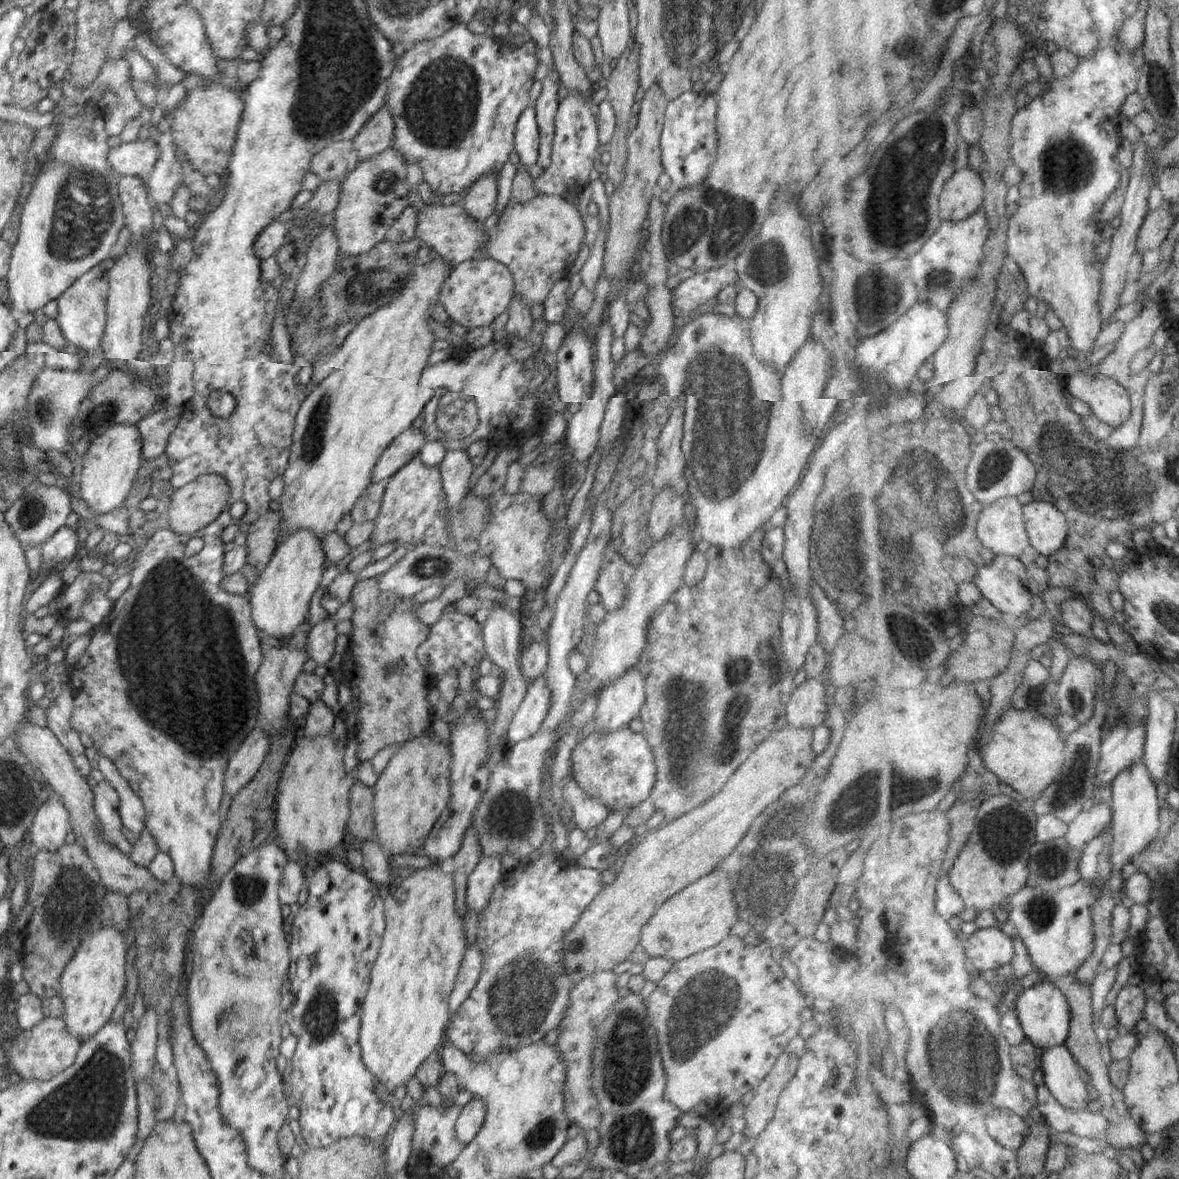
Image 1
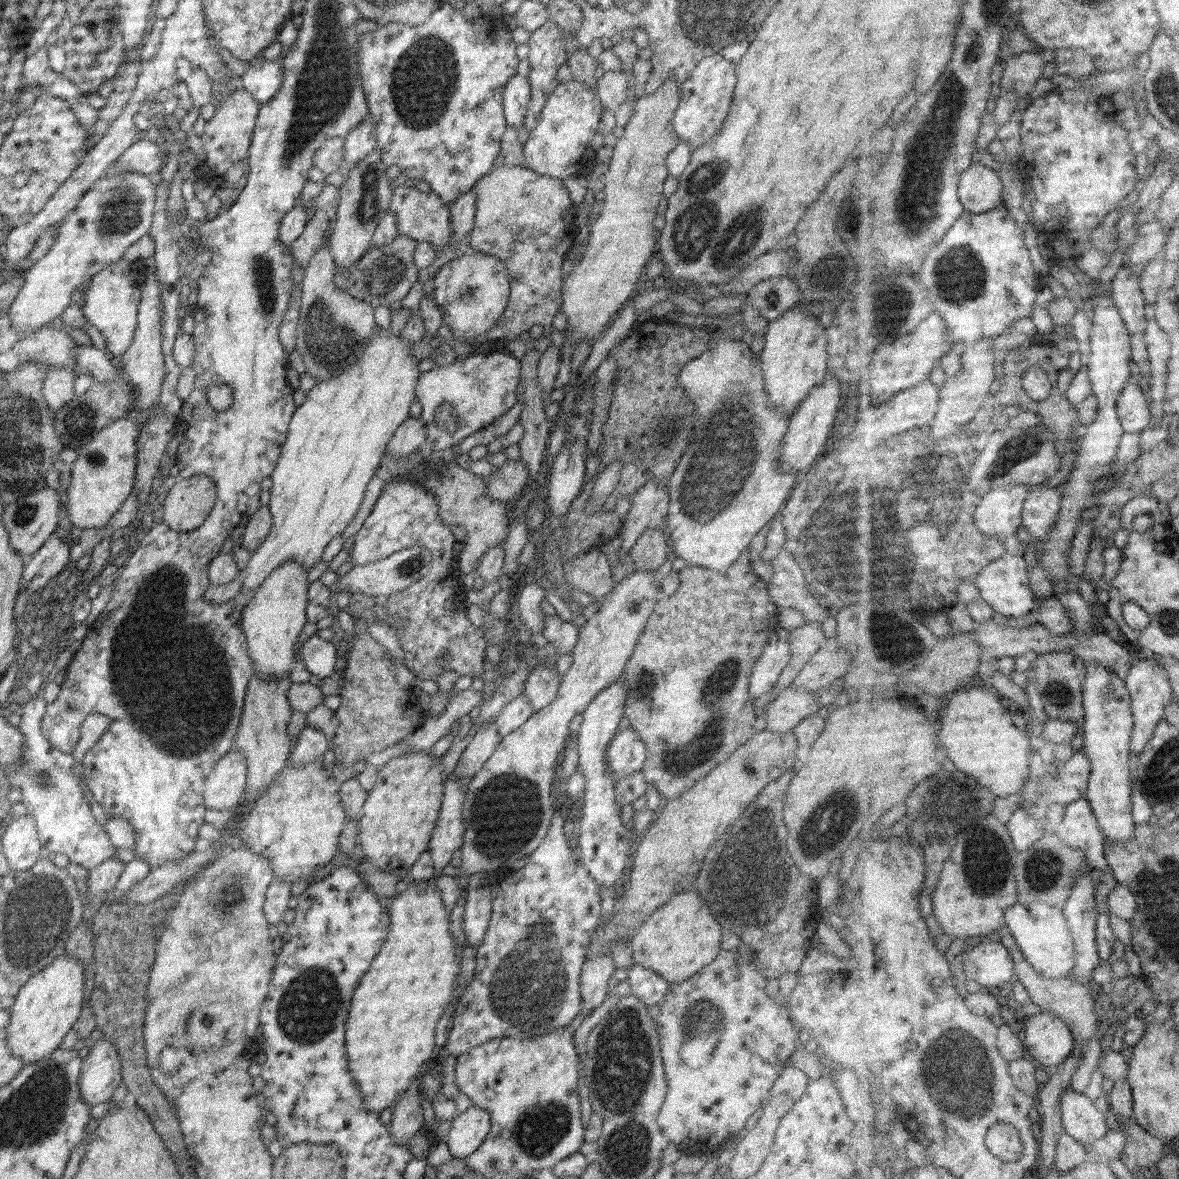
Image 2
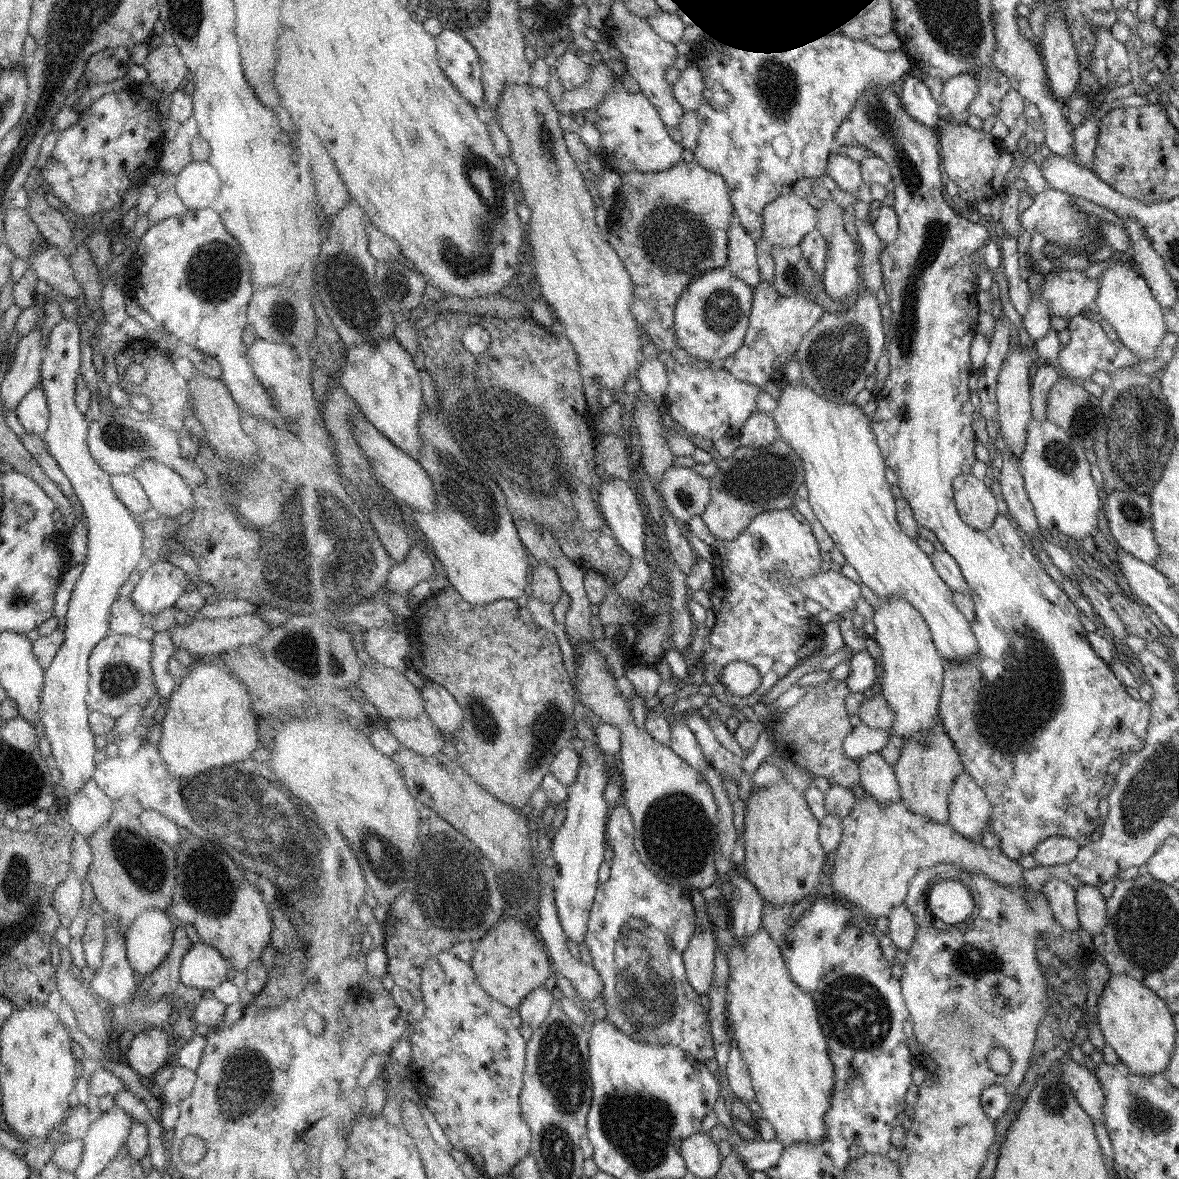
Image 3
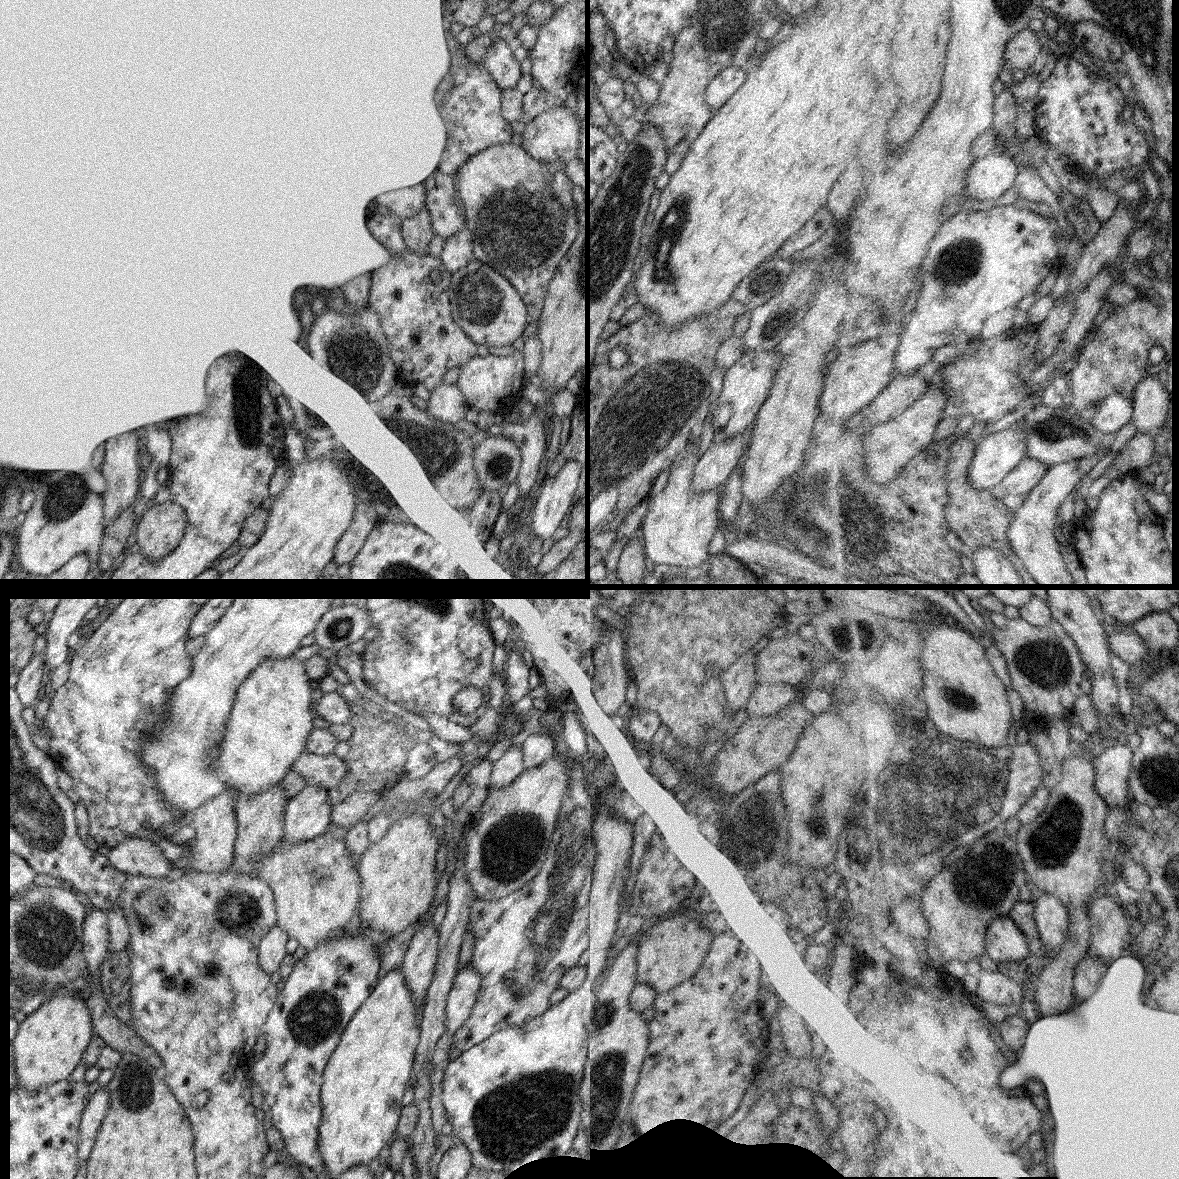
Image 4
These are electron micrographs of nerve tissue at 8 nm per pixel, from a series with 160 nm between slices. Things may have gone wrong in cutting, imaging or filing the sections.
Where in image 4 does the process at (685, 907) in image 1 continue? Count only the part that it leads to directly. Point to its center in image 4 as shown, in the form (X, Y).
(673, 948)

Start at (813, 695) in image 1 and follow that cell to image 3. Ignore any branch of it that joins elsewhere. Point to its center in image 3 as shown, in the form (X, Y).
(422, 738)

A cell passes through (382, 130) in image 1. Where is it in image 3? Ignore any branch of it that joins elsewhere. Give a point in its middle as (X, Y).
(845, 173)

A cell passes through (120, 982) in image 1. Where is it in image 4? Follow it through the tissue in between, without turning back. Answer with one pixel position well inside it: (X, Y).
(51, 1042)

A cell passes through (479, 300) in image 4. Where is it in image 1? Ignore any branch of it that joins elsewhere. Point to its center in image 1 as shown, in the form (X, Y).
(479, 292)

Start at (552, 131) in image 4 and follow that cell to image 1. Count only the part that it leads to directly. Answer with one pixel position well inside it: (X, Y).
(575, 139)

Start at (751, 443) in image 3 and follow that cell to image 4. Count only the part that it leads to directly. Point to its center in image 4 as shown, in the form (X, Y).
(448, 403)

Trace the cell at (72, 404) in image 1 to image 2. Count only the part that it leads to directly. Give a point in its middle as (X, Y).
(58, 388)

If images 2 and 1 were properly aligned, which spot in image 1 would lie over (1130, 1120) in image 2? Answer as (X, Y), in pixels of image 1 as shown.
(1120, 1103)

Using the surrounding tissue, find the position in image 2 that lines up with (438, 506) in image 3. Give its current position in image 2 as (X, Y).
(744, 493)

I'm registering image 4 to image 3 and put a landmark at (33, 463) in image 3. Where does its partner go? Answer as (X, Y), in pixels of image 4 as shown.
(1121, 455)

